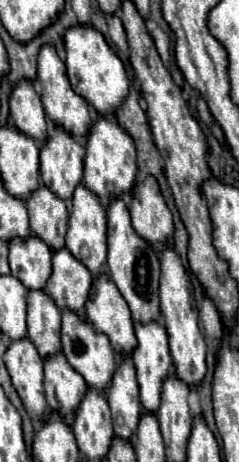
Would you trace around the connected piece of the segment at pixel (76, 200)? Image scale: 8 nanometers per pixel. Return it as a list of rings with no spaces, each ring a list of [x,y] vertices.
[[[83,183],[75,187],[75,193],[71,197],[71,211],[69,211],[69,225],[67,225],[67,237],[65,237],[65,247],[85,263],[85,267],[93,273],[99,275],[103,273],[103,265],[107,259],[107,219],[105,219],[105,209],[99,197],[91,193]]]

